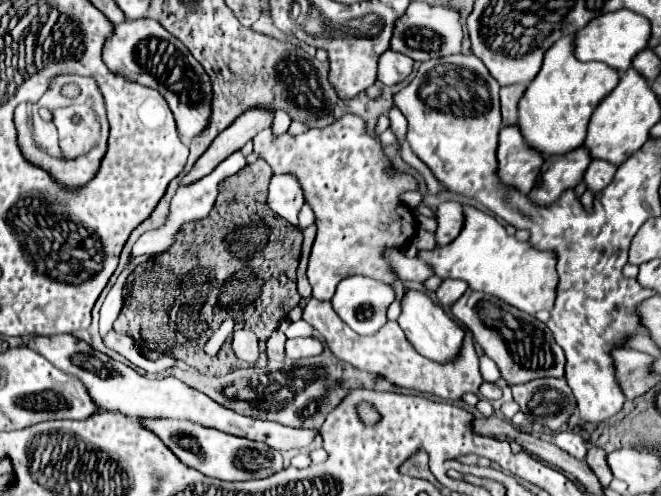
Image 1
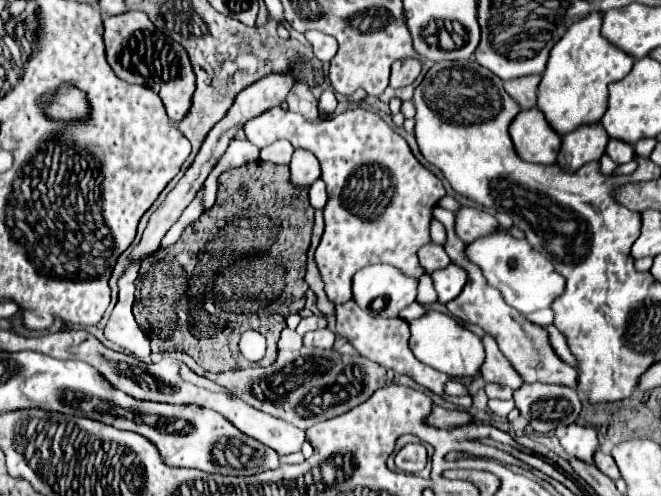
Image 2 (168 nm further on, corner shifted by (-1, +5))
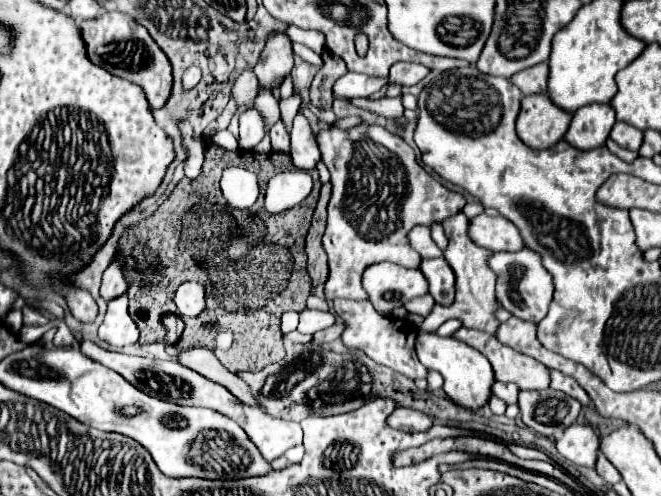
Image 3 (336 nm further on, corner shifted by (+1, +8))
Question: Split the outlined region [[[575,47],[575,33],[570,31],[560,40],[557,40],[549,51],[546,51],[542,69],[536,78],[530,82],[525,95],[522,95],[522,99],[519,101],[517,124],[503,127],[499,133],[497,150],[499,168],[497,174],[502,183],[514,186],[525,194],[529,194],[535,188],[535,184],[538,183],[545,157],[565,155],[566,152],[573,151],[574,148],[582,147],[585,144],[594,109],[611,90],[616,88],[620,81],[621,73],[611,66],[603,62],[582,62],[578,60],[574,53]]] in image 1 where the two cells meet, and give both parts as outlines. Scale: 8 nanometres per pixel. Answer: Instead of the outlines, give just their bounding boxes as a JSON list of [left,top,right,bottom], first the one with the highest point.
[[517,31,621,157],[497,124,545,194]]

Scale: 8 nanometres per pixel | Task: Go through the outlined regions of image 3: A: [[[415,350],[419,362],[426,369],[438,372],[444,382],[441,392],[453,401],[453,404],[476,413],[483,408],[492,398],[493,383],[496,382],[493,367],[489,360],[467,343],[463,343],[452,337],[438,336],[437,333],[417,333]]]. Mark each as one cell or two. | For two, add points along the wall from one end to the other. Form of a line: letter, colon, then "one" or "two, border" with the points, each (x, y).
A: one

